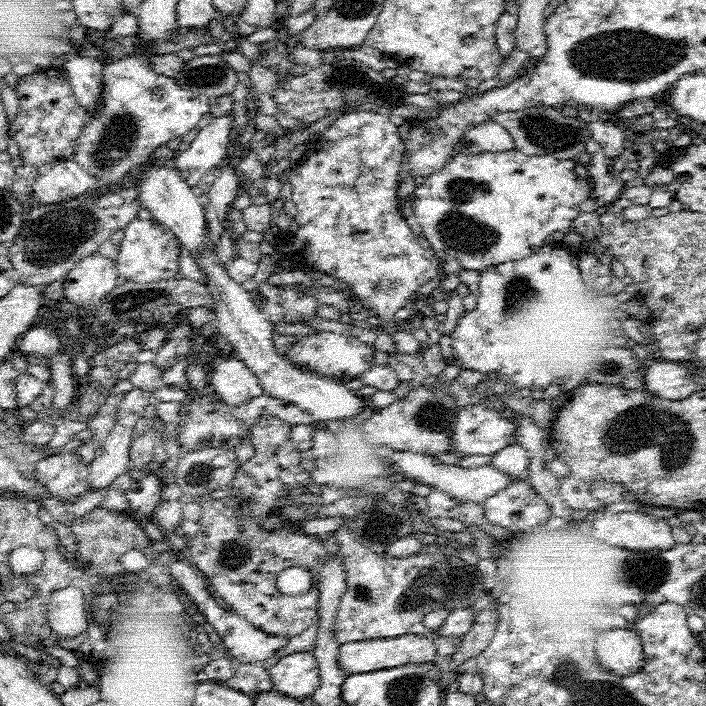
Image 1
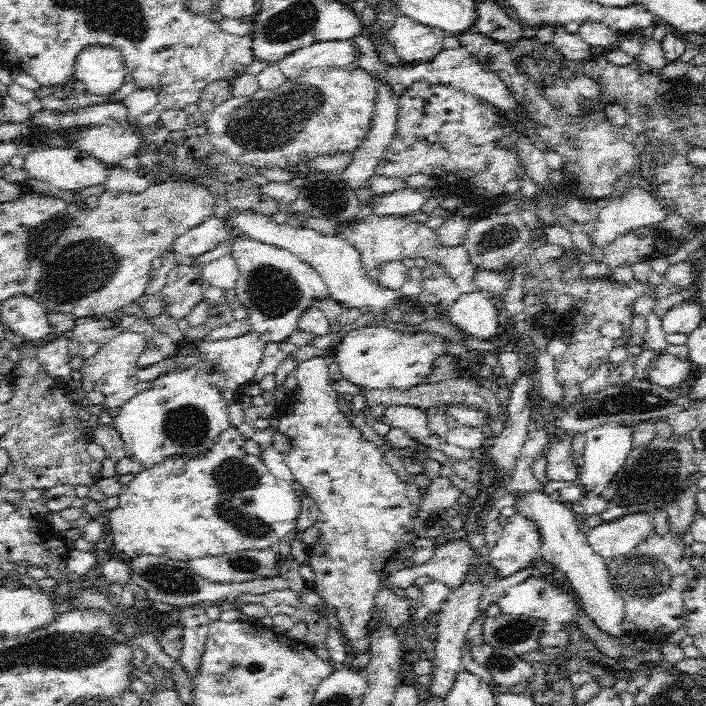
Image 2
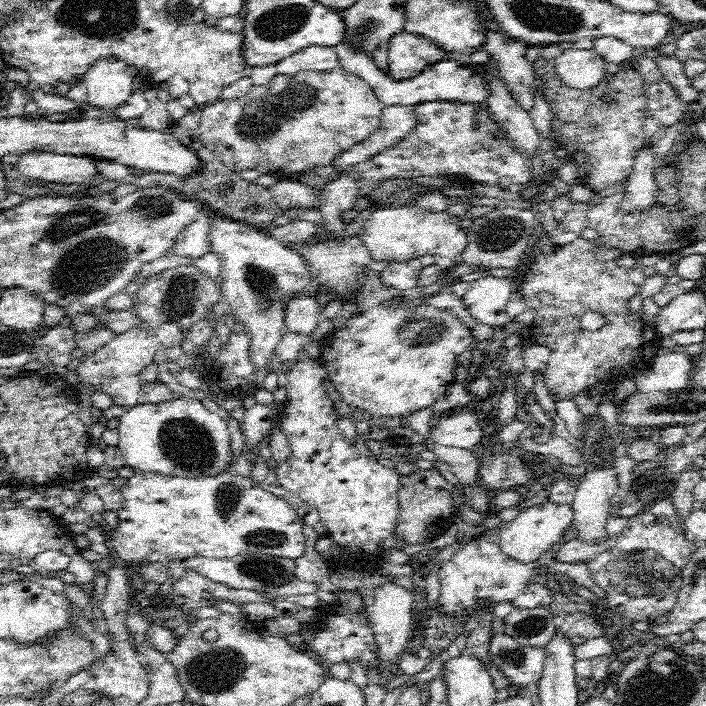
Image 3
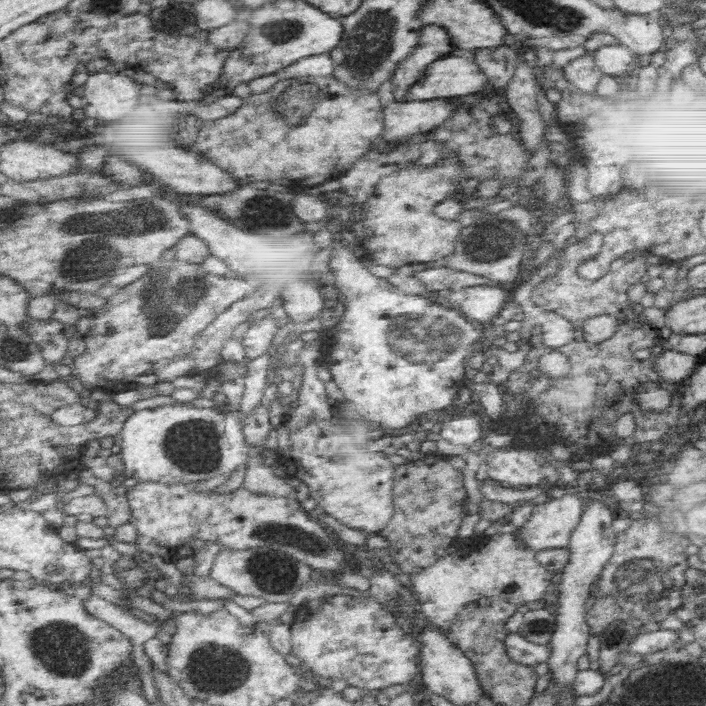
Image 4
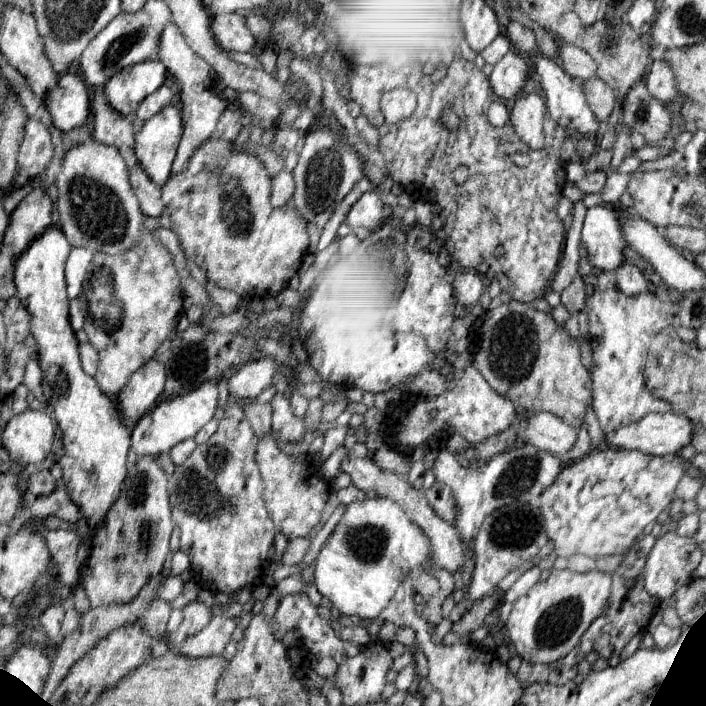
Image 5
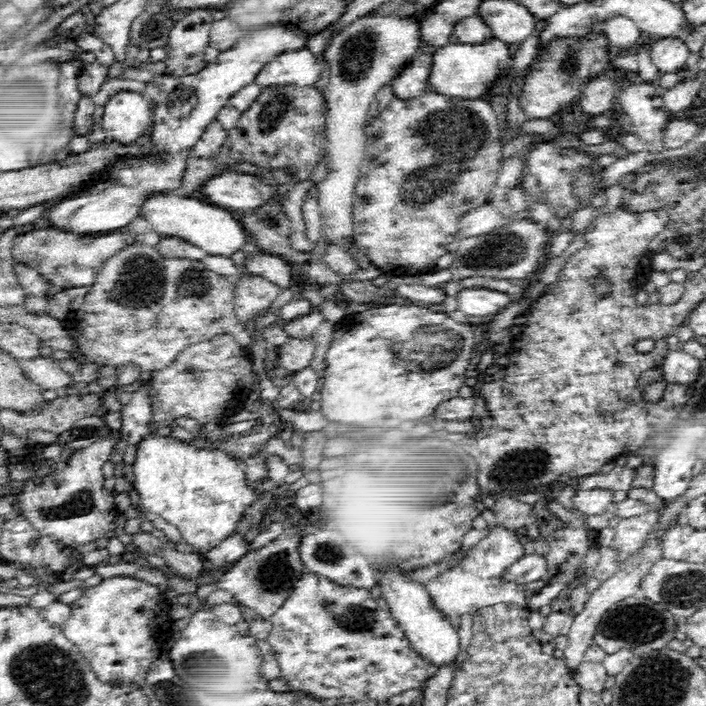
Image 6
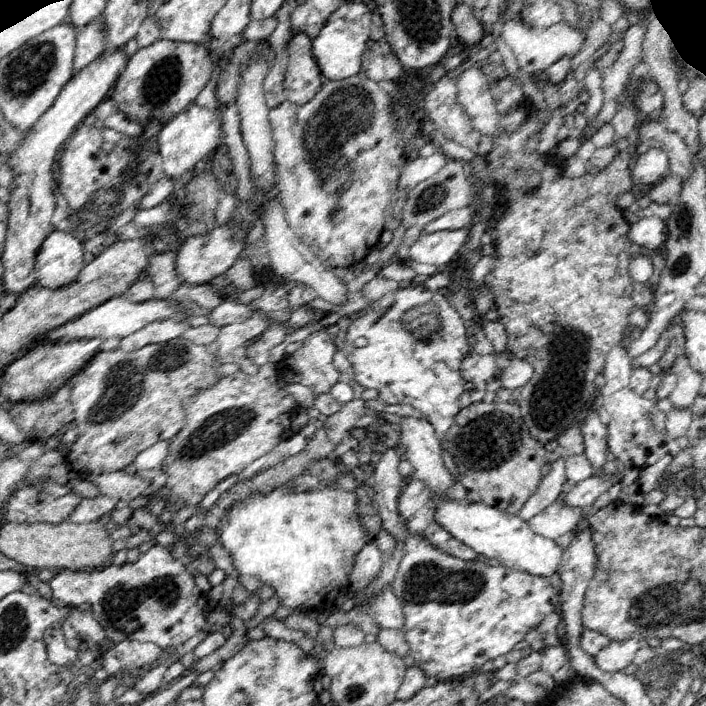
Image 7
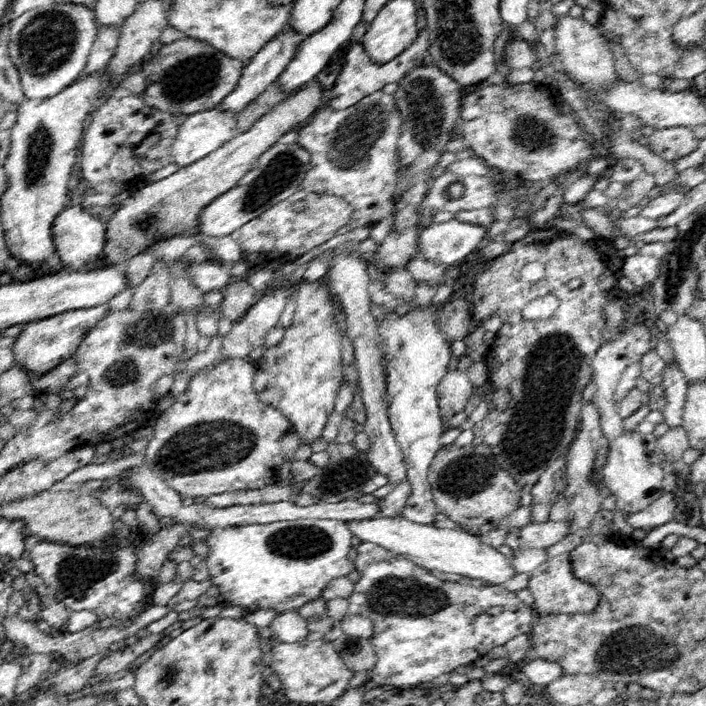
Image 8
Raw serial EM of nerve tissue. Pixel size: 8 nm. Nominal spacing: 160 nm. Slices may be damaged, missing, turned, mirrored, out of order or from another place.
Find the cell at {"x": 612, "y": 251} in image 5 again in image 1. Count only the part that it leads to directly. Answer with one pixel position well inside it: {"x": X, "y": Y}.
{"x": 208, "y": 148}

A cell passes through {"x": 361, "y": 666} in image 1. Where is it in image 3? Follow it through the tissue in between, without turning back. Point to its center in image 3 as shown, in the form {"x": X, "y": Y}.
{"x": 320, "y": 59}

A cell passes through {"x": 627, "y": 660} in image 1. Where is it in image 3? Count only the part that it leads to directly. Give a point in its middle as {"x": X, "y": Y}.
{"x": 109, "y": 84}

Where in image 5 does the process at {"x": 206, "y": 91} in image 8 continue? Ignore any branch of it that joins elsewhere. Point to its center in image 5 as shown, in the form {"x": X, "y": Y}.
{"x": 32, "y": 217}

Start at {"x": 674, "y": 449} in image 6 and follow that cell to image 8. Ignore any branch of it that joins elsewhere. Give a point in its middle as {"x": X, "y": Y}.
{"x": 701, "y": 420}

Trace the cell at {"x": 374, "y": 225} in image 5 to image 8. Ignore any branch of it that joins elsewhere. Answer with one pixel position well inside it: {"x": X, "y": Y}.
{"x": 447, "y": 243}

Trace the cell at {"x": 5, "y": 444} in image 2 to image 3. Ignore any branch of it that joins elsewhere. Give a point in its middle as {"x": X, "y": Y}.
{"x": 39, "y": 436}

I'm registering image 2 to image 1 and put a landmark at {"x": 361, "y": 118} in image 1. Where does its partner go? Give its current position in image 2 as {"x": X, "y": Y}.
{"x": 342, "y": 588}

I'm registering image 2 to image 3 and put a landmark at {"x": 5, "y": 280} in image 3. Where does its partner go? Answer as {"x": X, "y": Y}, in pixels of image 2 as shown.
{"x": 0, "y": 282}

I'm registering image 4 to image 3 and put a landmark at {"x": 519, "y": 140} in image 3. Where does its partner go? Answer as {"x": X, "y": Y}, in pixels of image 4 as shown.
{"x": 516, "y": 138}

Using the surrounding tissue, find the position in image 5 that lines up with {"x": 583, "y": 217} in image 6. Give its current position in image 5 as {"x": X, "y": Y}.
{"x": 337, "y": 93}

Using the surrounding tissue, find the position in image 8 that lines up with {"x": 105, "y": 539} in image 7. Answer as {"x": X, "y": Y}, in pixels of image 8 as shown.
{"x": 83, "y": 508}

